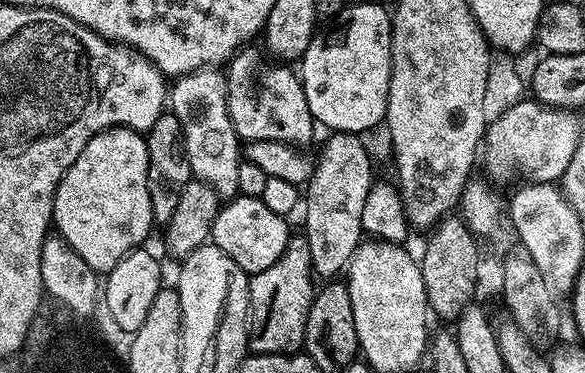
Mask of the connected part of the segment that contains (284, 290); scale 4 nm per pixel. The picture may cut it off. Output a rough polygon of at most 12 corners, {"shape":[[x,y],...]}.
{"shape":[[294,234],[250,276],[248,348],[305,345],[316,291],[312,250]]}

